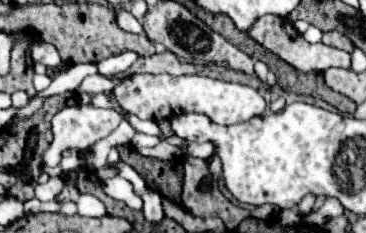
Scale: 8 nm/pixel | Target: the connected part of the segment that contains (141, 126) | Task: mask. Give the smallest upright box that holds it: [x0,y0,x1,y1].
[125,116,163,140]

